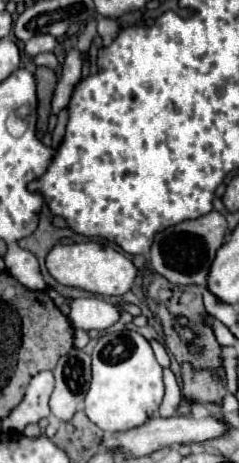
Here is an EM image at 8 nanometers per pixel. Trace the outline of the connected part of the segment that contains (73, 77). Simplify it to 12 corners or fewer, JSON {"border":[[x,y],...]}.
{"border":[[72,48],[62,64],[54,90],[52,112],[66,108],[80,82],[82,60]]}

